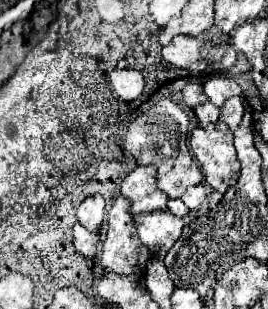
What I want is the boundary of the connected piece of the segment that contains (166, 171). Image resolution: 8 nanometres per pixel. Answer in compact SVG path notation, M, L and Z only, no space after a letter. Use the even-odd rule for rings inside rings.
M160 100L148 112L140 114L136 120L130 120L130 128L126 128L126 140L130 134L134 134L134 158L144 166L156 164L158 188L170 198L180 198L188 186L202 182L200 166L194 162L188 148L190 122L172 100Z

